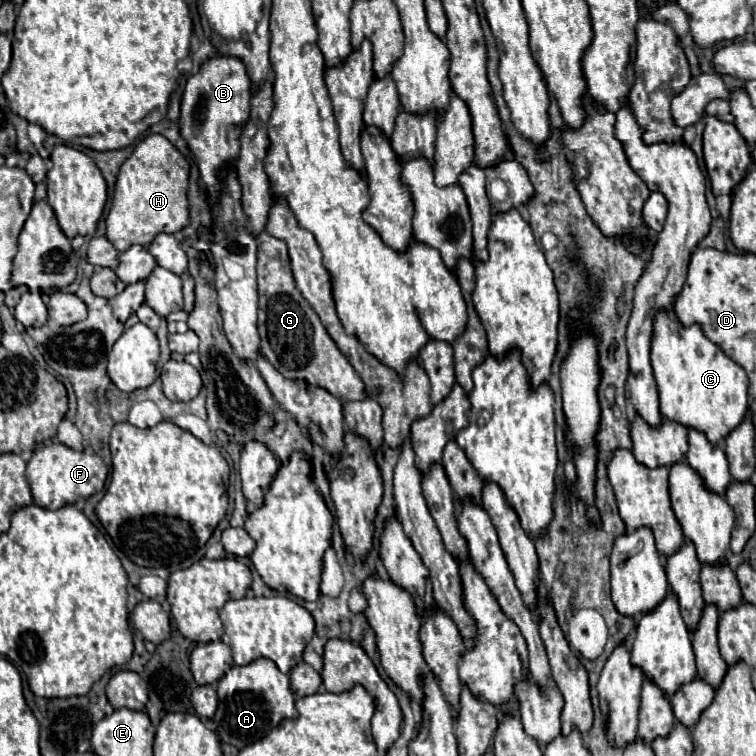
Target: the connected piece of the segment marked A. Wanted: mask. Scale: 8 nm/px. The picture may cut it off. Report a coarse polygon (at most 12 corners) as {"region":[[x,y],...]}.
{"region":[[268,658],[218,682],[218,736],[236,748],[298,716]]}

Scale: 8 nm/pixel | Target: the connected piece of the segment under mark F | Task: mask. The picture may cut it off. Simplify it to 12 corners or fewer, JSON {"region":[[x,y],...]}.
{"region":[[38,446],[26,466],[34,504],[56,510],[104,488],[90,450]]}

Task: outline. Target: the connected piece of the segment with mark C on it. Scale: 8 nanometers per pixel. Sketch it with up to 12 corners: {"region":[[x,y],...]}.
{"region":[[662,310],[660,414],[720,444],[748,412],[748,376],[698,324]]}

